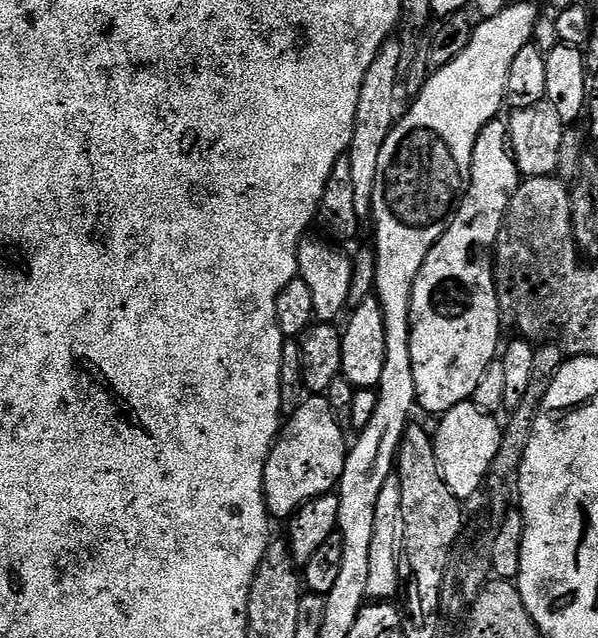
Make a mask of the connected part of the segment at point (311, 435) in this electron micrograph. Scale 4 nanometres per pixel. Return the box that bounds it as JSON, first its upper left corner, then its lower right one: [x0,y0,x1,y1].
[263,393,349,520]

